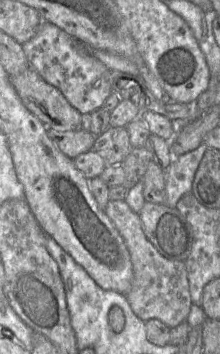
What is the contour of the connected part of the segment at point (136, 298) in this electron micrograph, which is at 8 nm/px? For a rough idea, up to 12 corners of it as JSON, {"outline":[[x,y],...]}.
{"outline":[[124,200],[104,213],[130,254],[125,296],[171,329],[192,300],[185,261],[163,257]]}

